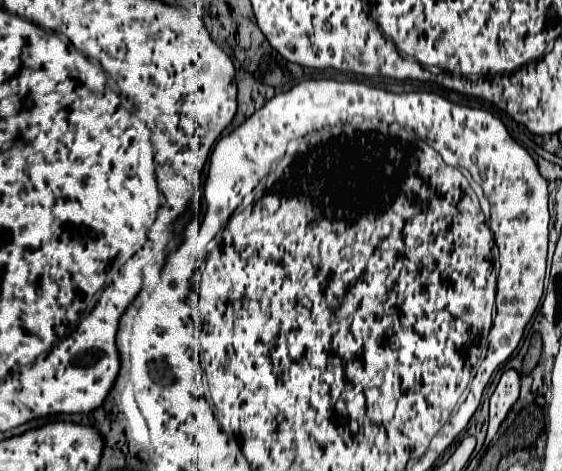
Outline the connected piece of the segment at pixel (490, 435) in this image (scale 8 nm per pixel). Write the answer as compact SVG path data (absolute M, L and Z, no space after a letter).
M509 369L501 375L499 385L489 399L489 429L487 429L481 452L488 448L499 430L499 425L503 423L503 419L515 405L515 401L519 397L519 387L521 387L521 375L517 371Z

